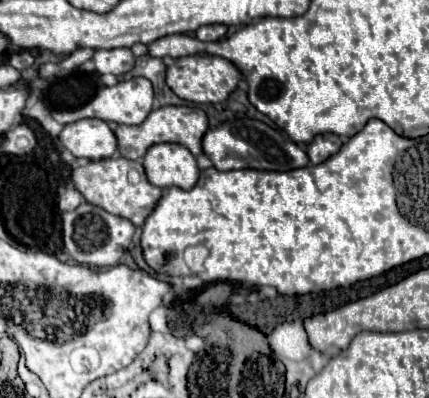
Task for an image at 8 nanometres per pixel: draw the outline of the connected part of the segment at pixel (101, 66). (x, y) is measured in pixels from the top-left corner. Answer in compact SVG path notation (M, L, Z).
M112 48L112 50L96 50L94 64L100 74L126 74L134 66L134 54L130 48Z

